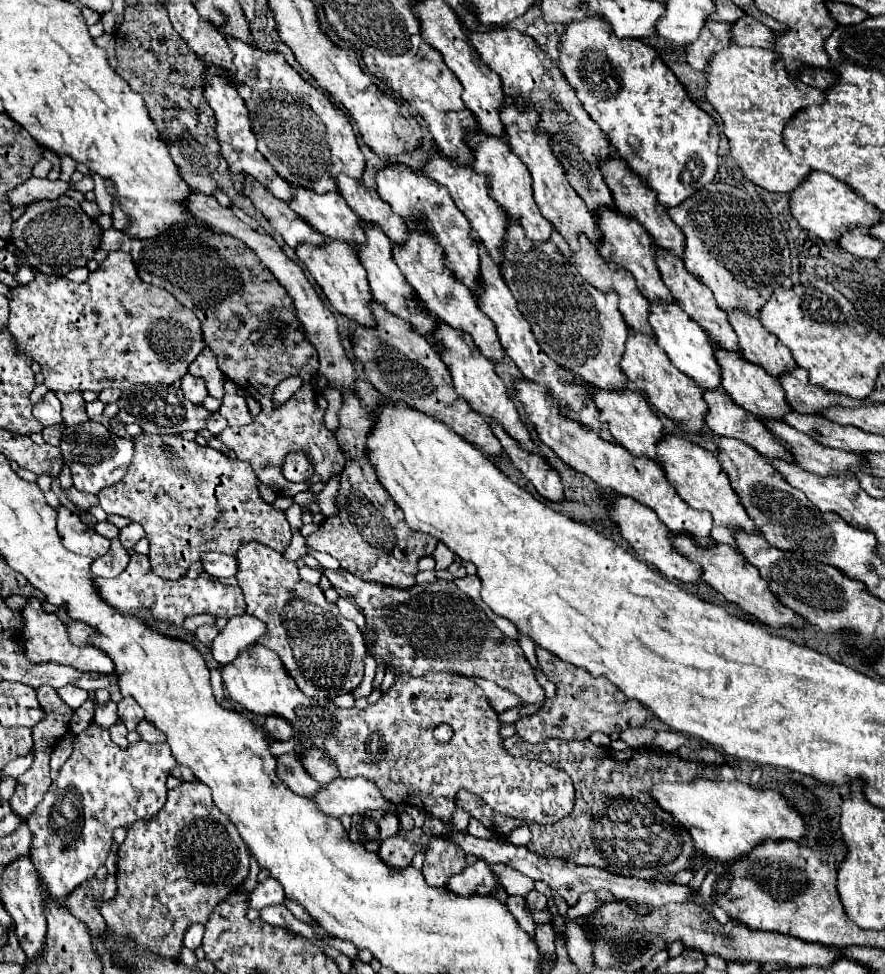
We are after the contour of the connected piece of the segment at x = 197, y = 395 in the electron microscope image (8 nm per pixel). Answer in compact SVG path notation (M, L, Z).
M185 374L181 378L181 390L185 394L185 398L189 402L203 402L207 398L207 390L205 390L205 382L201 378L195 378L191 374Z

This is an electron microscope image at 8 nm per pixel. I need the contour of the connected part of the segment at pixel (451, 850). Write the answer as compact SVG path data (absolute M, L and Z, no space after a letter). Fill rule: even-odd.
M431 838L425 854L423 876L429 886L445 886L447 880L465 868L465 852L445 838Z

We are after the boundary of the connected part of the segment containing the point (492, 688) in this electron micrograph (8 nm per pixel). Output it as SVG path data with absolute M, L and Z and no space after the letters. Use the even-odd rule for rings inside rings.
M471 678L471 680L477 682L477 686L483 688L483 692L487 694L487 700L489 700L489 704L491 704L493 710L505 712L505 710L509 710L509 708L519 706L519 698L517 698L515 694L511 694L509 690L503 690L503 688L499 688L497 684L493 684L493 682L489 682L489 680L483 680L483 678Z

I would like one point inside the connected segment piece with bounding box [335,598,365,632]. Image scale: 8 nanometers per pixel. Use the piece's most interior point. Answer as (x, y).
(348, 609)

